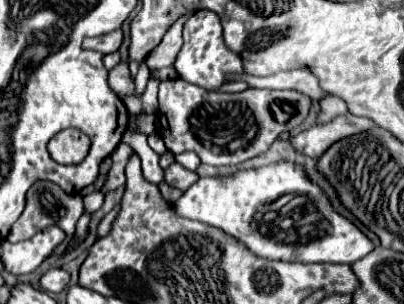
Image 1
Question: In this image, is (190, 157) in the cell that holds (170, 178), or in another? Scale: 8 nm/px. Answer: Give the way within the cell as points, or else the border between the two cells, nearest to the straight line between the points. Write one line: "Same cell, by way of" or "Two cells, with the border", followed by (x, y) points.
Two cells, with the border (176, 161), (179, 162), (181, 166), (184, 166), (189, 170), (197, 171)

